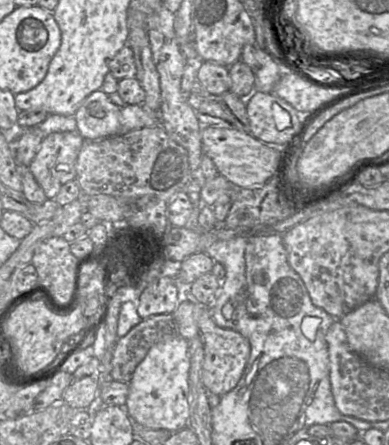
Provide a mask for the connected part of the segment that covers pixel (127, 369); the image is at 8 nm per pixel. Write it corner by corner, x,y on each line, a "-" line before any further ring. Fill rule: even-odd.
156,314
142,319
117,340
112,353
110,378
129,383
149,349
170,335
178,335
173,314

